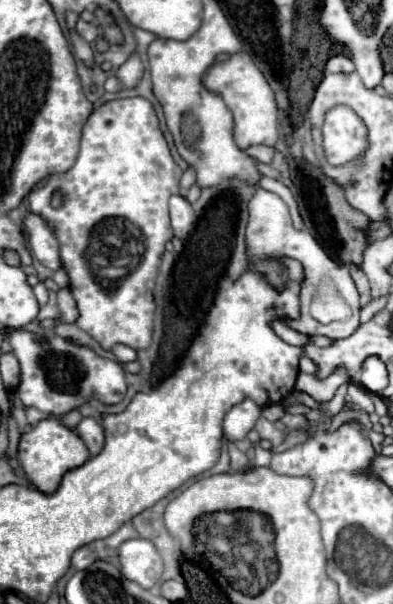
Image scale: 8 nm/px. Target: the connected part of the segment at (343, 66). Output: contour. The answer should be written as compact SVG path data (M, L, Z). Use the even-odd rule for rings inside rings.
M337 55L337 57L331 57L325 65L325 73L353 73L355 71L355 65L349 57L345 55Z

